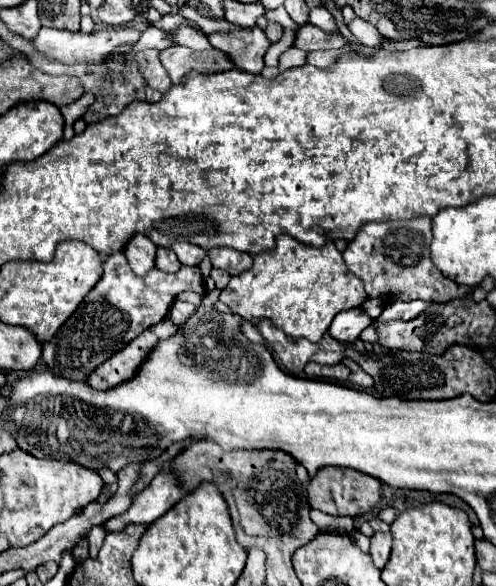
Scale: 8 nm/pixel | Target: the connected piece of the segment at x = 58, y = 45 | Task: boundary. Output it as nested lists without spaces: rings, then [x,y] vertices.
[[[41,27],[39,35],[33,39],[33,45],[37,51],[41,51],[51,61],[61,61],[65,65],[71,63],[103,63],[105,57],[117,47],[117,45],[135,45],[139,39],[139,31],[129,27],[115,27],[107,31],[95,31],[95,33],[71,33],[71,31],[59,31],[51,27]]]

